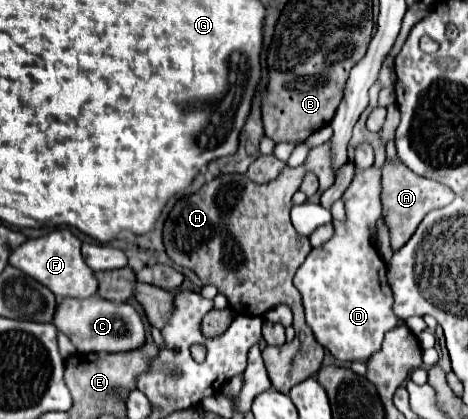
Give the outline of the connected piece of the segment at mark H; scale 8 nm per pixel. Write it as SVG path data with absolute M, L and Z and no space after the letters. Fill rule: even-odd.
M329 144L313 148L301 166L287 166L281 172L281 178L265 184L265 188L251 182L245 174L221 174L203 184L197 192L179 198L163 226L167 256L175 264L193 270L203 284L215 284L229 300L233 312L261 316L277 304L287 304L291 308L297 330L297 354L293 354L289 366L277 366L275 354L273 358L263 356L267 372L271 372L269 378L273 388L285 394L289 394L295 384L317 374L323 362L323 346L313 338L303 316L301 294L297 294L297 288L291 282L295 270L311 252L309 238L297 234L289 222L291 198L299 190L307 172L313 172L319 178L321 192L333 186ZM301 330L303 344L299 340ZM277 370L287 370L287 374L275 374Z

